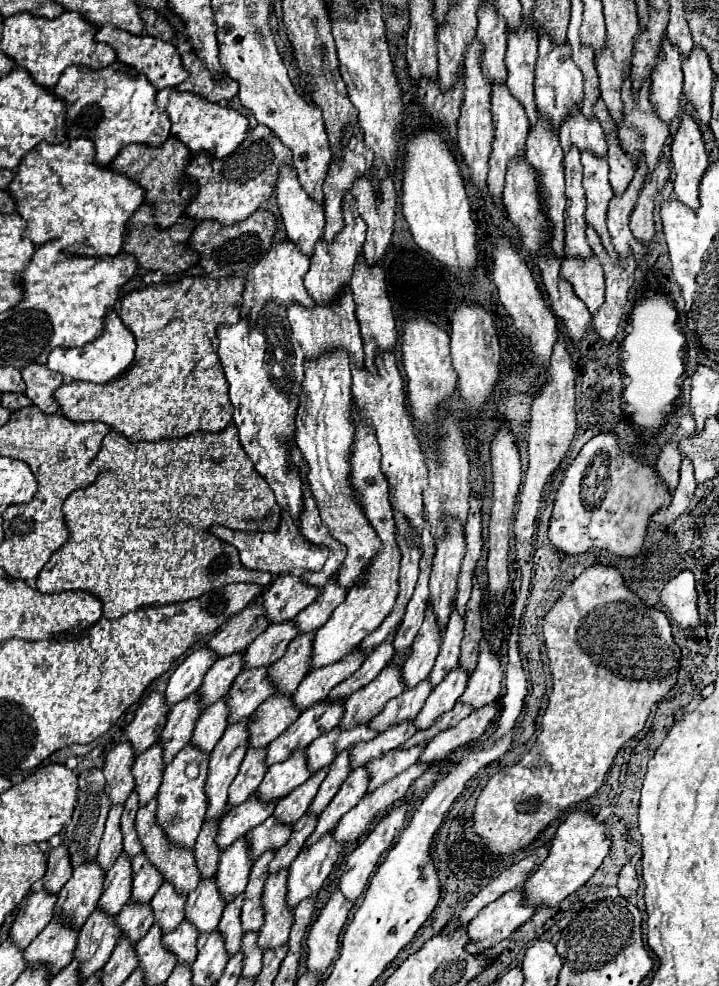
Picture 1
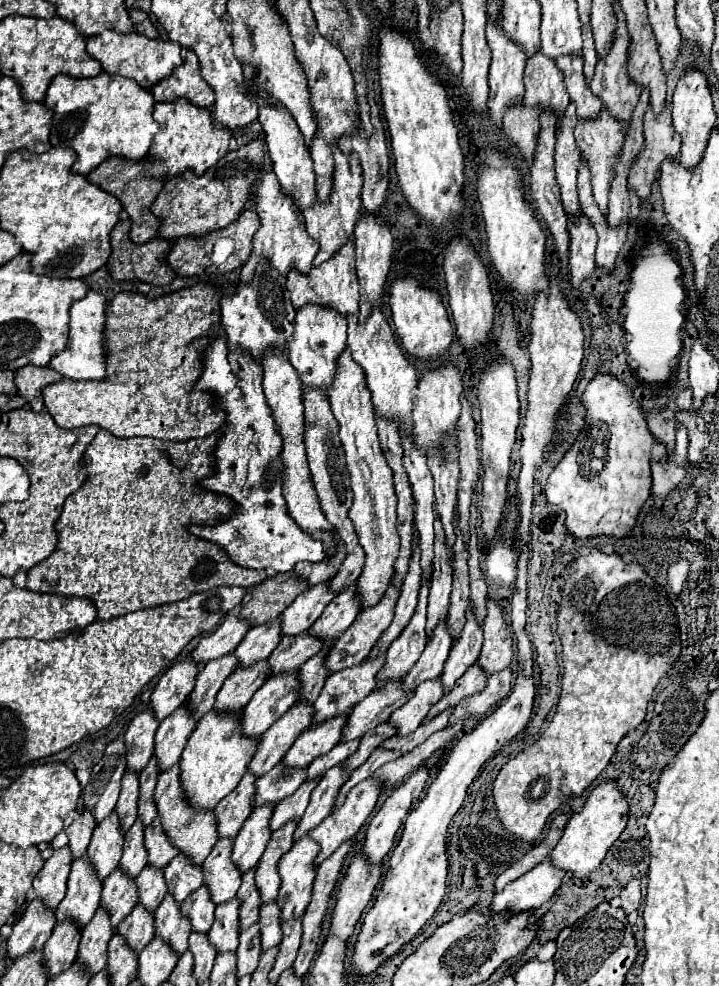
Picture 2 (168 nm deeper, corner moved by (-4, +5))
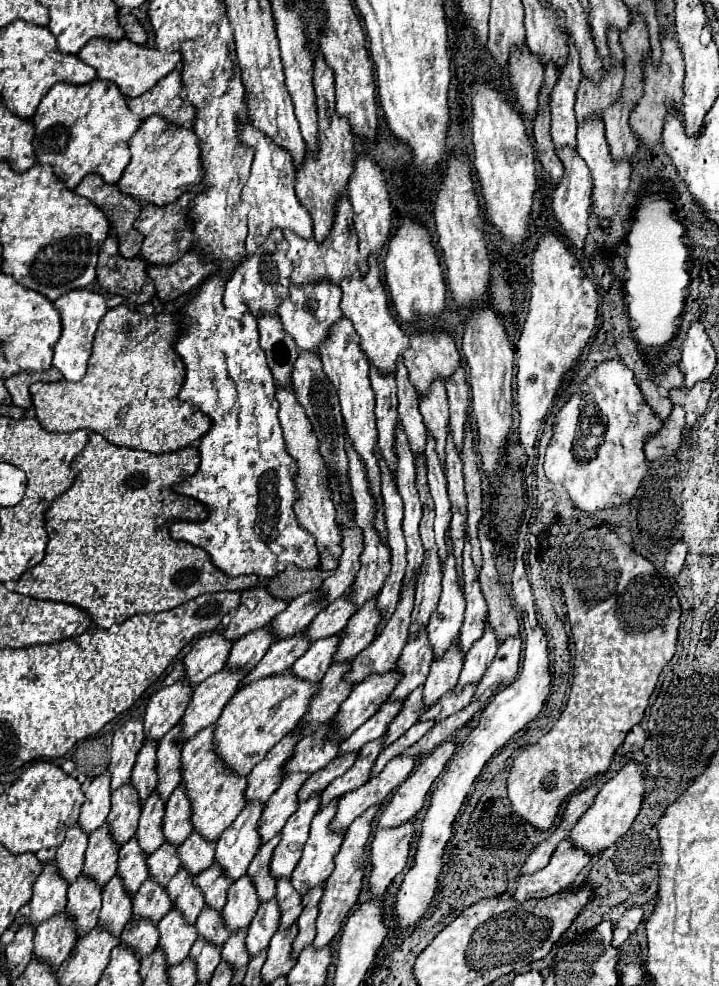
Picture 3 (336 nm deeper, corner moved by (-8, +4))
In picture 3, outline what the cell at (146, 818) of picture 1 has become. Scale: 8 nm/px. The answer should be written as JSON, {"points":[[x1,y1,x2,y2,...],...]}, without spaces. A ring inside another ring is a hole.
{"points":[[213,726,199,732,187,740,181,750,181,786,191,802,191,826,197,834,201,834,207,842,217,842,225,828,233,824,239,812,245,808,243,788,247,786,247,778,231,774,223,768,221,760,213,752],[207,768,207,774,205,774]]}

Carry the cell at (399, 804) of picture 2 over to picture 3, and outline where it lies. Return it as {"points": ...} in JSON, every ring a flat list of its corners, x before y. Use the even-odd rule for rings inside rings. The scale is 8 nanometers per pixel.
{"points":[[443,742,437,746,427,758,423,758,417,766,417,770,395,790,389,804,379,816,381,828,393,828,399,824,405,824,415,816,435,782,435,778,443,772,447,760,455,752,455,742]]}

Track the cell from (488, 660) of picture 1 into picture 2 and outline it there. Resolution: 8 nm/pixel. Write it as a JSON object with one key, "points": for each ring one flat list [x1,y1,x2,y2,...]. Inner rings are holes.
{"points":[[487,599,487,617,483,621,483,633,485,641,479,655,479,663,487,675,493,675,507,667,513,659,511,631,507,629,499,603,493,599]]}

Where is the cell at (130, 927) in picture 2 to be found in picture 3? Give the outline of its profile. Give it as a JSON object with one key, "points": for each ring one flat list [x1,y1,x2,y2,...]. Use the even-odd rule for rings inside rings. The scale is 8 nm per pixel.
{"points":[[145,880,143,888,133,896,133,916,139,920,159,922,171,910,171,900,165,888,159,888,153,880]]}

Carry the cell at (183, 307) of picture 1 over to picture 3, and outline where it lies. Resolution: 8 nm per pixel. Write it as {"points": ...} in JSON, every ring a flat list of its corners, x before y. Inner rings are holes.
{"points":[[125,304,111,308,95,332,89,372,83,380,31,386,41,426,49,432,85,428,105,436,111,444,155,454,173,452,201,440,211,428,211,418,177,396,185,382,185,364,175,350,181,328,179,316,143,316]]}

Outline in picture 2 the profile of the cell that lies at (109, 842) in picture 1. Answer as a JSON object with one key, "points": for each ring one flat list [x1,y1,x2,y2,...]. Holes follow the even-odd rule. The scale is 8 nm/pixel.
{"points":[[125,771,121,795,115,807,121,819,121,831,127,831,137,819,137,801,139,801,139,775,135,775,135,771]]}

